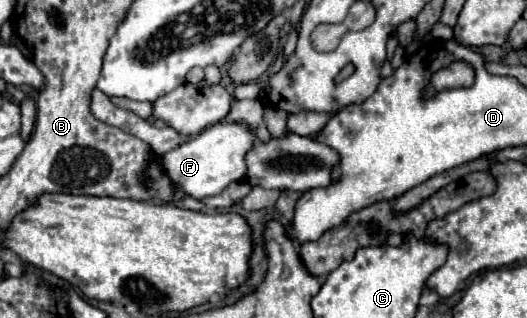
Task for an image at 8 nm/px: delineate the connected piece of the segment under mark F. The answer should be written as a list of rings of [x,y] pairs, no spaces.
[[[214,124],[192,140],[156,158],[176,188],[182,188],[186,196],[202,200],[206,196],[220,194],[228,184],[238,182],[246,176],[244,154],[252,148],[252,144],[254,136],[244,124]]]

